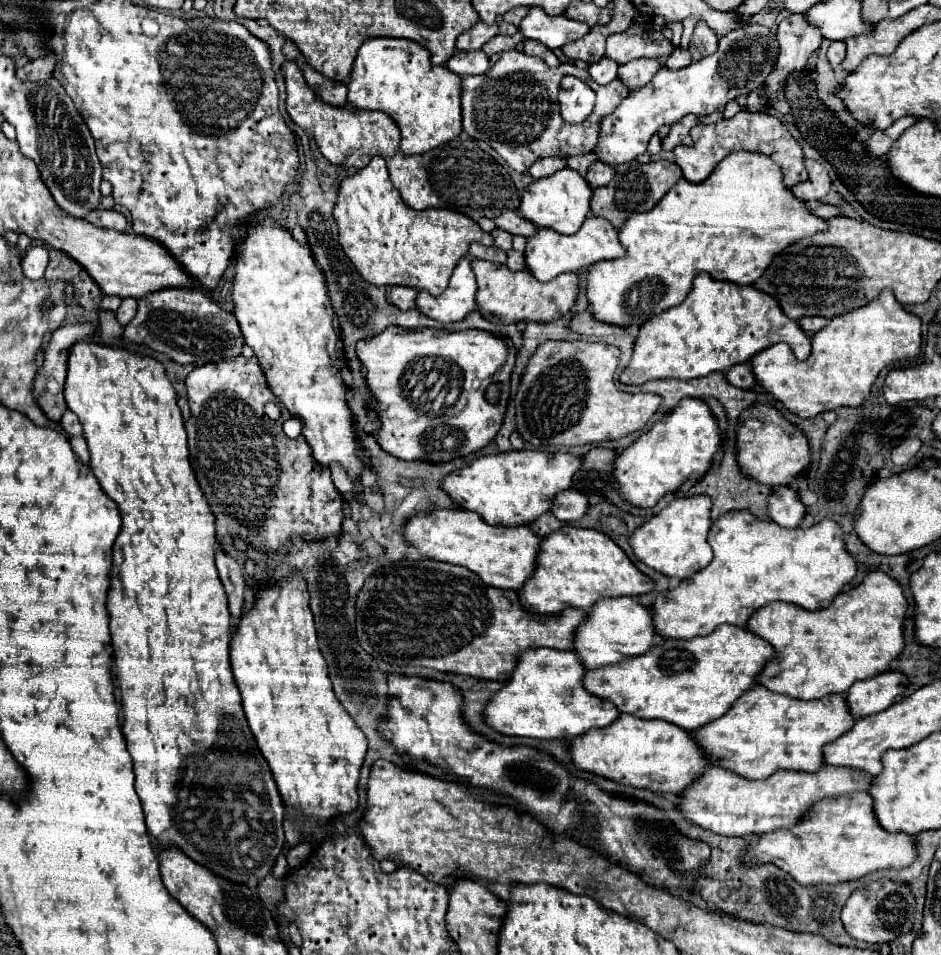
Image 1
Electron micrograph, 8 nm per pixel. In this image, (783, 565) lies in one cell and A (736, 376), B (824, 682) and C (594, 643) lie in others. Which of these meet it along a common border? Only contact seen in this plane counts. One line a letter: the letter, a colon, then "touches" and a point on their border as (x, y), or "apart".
A: apart
B: touches (794, 605)
C: touches (653, 626)

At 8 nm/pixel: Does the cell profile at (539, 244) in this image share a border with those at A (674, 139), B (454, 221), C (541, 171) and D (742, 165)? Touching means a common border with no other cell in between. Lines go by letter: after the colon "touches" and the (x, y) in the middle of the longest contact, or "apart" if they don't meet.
A: apart
B: apart
C: apart
D: touches (613, 258)

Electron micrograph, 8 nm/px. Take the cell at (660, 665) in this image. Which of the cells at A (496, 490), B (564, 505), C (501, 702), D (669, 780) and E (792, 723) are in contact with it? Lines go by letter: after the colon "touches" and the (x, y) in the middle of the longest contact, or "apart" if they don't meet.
A: apart
B: apart
C: touches (597, 697)
D: touches (656, 718)
E: touches (726, 711)

